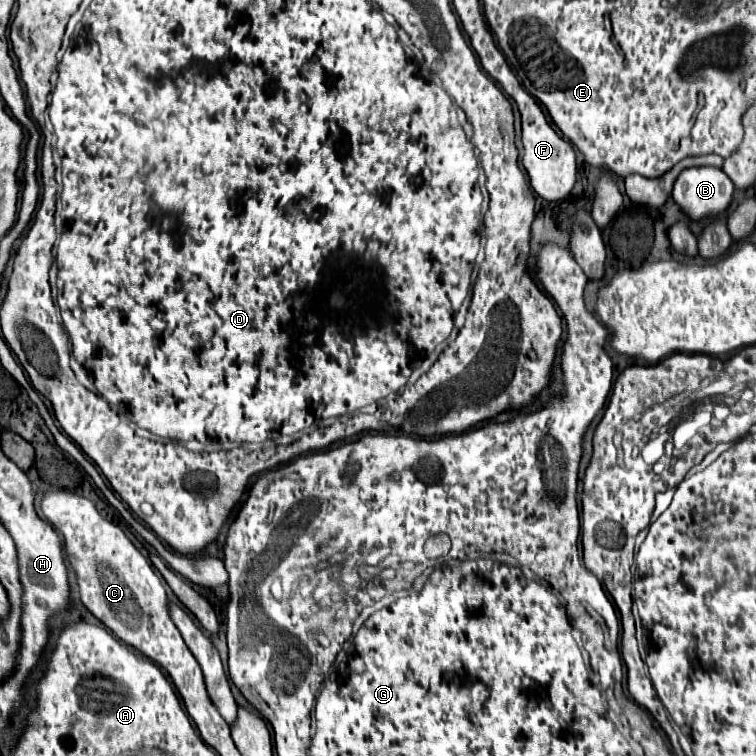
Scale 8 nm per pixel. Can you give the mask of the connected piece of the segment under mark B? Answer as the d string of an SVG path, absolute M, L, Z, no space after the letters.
M693 166L677 176L673 200L689 218L701 220L709 214L723 212L731 204L733 192L735 186L721 168Z

